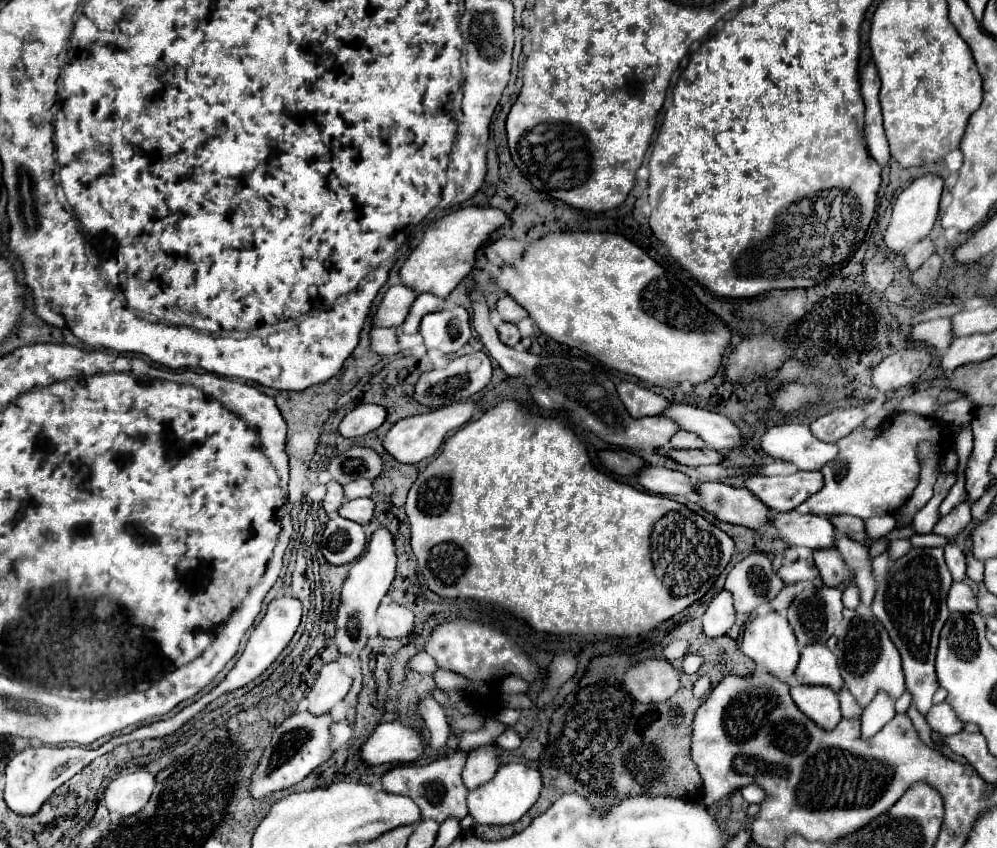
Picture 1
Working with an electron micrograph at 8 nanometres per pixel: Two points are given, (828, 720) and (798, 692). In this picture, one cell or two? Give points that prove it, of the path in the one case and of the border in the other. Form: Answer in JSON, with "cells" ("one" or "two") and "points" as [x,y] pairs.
{"cells":"one","points":[[810,707]]}

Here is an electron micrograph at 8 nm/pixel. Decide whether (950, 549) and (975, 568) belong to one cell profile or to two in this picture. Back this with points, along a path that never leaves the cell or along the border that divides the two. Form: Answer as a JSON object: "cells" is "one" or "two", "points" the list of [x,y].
{"cells":"two","points":[[962,546],[963,550],[965,550],[966,555],[966,577]]}

